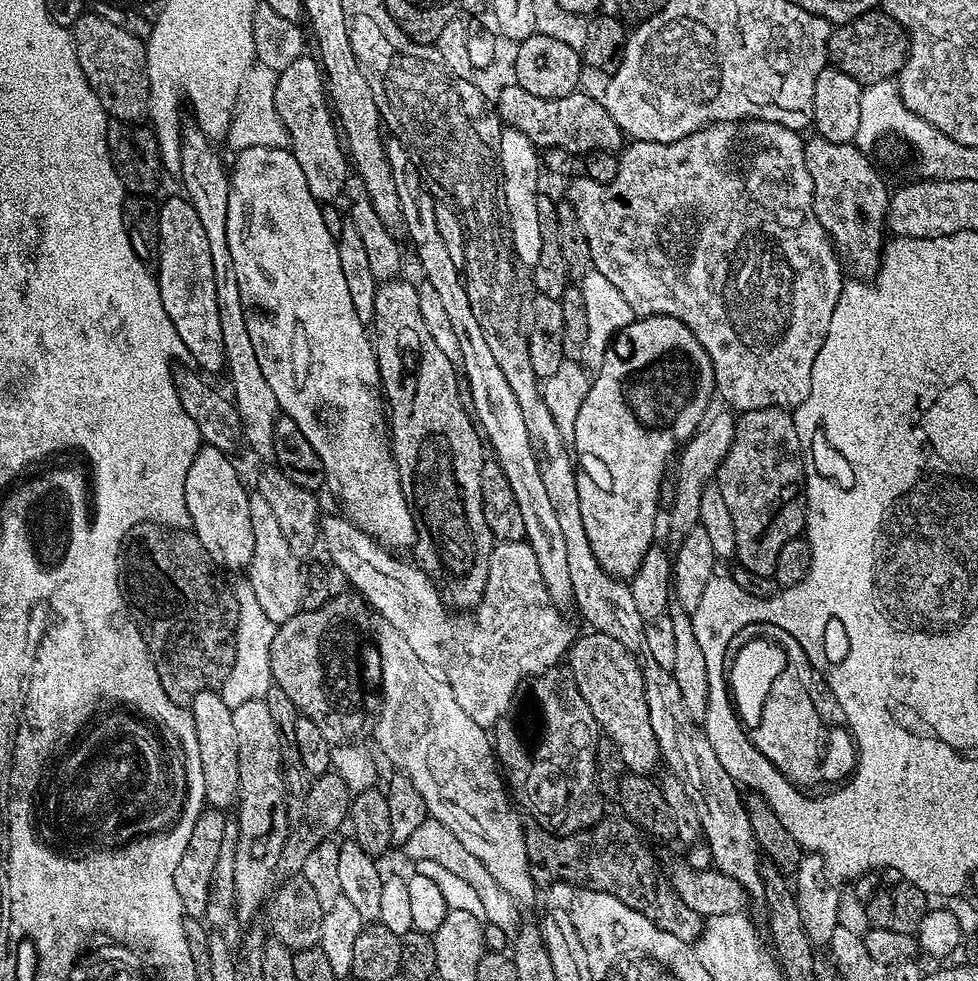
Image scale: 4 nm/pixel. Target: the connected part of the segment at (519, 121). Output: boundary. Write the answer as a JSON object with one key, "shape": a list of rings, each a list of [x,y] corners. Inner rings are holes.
{"shape":[[[509,82],[500,92],[500,97],[494,100],[494,107],[500,114],[500,119],[509,128],[522,130],[530,142],[536,144],[537,149],[561,148],[570,150],[574,154],[587,154],[594,150],[606,150],[619,153],[625,147],[626,137],[624,131],[610,118],[606,106],[599,99],[587,96],[584,90],[570,93],[566,98],[538,98],[538,94],[530,94],[530,90],[522,90],[522,86],[515,82]]]}

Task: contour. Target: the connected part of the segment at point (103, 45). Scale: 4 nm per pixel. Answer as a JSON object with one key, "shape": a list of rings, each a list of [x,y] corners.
{"shape":[[[93,10],[85,11],[84,15],[78,17],[70,31],[76,39],[76,53],[82,74],[86,74],[86,82],[90,82],[105,113],[114,120],[143,121],[154,88],[153,81],[148,79],[148,49],[145,41],[114,26]]]}

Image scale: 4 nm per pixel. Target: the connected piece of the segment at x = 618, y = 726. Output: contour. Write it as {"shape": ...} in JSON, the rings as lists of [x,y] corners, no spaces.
{"shape":[[[591,630],[585,633],[585,636],[577,635],[573,639],[572,647],[566,653],[567,671],[578,686],[582,698],[586,698],[586,706],[590,706],[590,714],[594,714],[601,733],[613,740],[615,755],[620,756],[623,767],[637,776],[652,776],[655,768],[661,767],[662,761],[658,738],[654,736],[654,729],[650,726],[650,710],[646,706],[644,675],[640,664],[632,652],[626,650],[622,642],[618,642],[618,638],[610,638],[610,634]]]}

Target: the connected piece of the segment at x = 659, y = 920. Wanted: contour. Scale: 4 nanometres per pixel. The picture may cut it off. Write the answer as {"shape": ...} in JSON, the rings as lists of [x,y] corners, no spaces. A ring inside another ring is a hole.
{"shape":[[[623,814],[605,815],[594,826],[583,828],[569,836],[558,836],[548,832],[535,818],[525,815],[524,841],[526,854],[532,867],[532,879],[545,885],[577,884],[579,888],[598,890],[602,894],[610,894],[618,898],[618,902],[626,902],[630,910],[638,910],[646,918],[654,922],[666,934],[674,934],[674,938],[682,938],[682,942],[695,945],[704,929],[705,917],[694,914],[668,881],[667,871],[656,861],[652,853],[649,837],[640,831],[639,824]]]}

